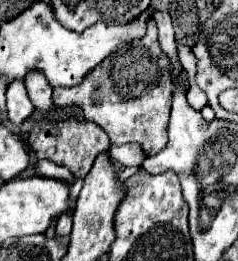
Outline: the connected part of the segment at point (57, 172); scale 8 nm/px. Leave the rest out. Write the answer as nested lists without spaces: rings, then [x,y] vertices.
[[[36,160],[34,162],[34,170],[40,174],[40,176],[48,176],[48,178],[58,178],[58,180],[66,180],[66,182],[74,182],[72,174],[68,172],[68,168],[64,166],[56,166],[54,162],[50,160]]]

